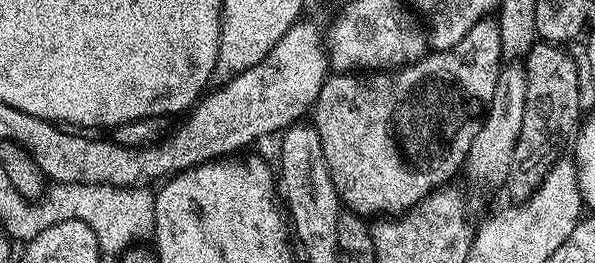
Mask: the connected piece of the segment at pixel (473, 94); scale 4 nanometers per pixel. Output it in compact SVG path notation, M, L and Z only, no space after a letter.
M489 16L478 20L478 24L474 24L474 28L470 28L470 32L466 32L466 36L462 36L462 40L458 40L458 44L454 44L454 48L432 50L425 53L424 57L419 58L416 62L400 67L399 70L387 72L336 72L325 78L316 97L316 105L310 111L310 122L311 125L315 126L320 137L322 156L326 156L328 171L332 177L336 195L340 197L341 203L351 213L361 216L369 216L368 214L376 214L372 216L399 216L414 204L421 202L433 190L439 190L441 186L451 183L455 179L452 177L459 170L462 170L462 167L467 163L470 144L474 140L474 136L478 136L480 124L484 121L485 111L491 104L495 86L502 75L500 61L502 61L502 55L500 53L498 24L495 17Z

